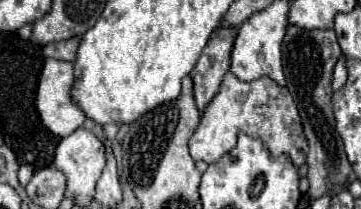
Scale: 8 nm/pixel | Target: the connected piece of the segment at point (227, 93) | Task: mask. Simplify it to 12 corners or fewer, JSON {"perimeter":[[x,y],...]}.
{"perimeter":[[223,77],[189,139],[215,163],[239,133],[305,163],[309,143],[287,87]]}

